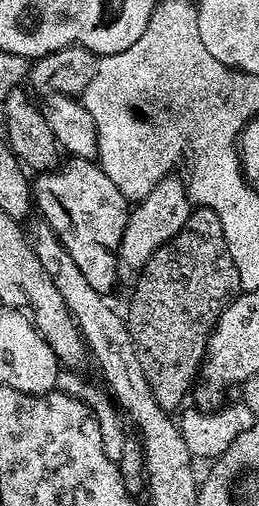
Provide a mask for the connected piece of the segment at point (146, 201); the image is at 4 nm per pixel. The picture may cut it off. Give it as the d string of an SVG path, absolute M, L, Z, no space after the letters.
M173 173L166 175L159 181L159 185L155 185L155 189L151 189L151 193L147 193L147 197L139 200L130 210L129 220L125 226L125 232L121 235L119 248L119 259L124 266L126 263L134 269L144 267L151 256L164 243L170 243L175 233L179 233L179 229L183 229L183 225L189 220L191 200L187 183L184 178L176 179L175 176L176 174Z

